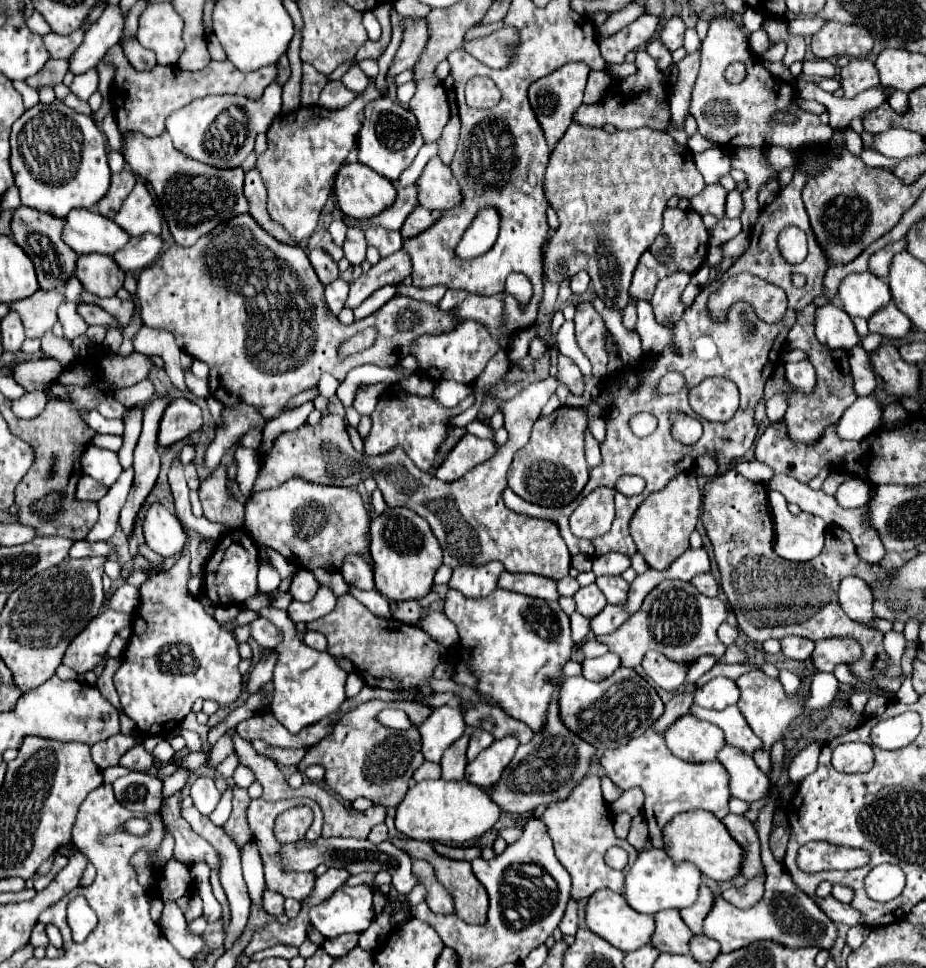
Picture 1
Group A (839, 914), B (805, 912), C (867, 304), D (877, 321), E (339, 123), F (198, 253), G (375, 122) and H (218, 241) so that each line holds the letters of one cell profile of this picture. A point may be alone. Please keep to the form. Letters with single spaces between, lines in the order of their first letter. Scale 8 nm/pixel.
A
B
C
D
E
F H
G

